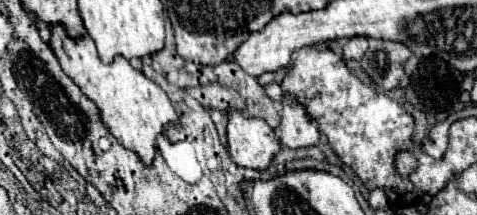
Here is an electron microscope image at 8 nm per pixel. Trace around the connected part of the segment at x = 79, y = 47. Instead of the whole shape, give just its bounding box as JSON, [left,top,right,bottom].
[50,24,176,162]

